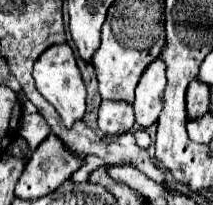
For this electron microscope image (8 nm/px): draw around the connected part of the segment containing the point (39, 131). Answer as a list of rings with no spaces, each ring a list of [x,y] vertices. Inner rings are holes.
[[[39,113],[33,115],[23,115],[21,123],[19,123],[19,135],[25,137],[31,145],[31,151],[51,133],[49,125],[45,123],[45,119],[41,119]]]

